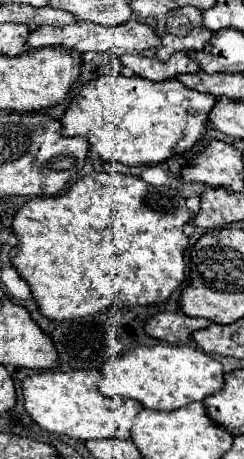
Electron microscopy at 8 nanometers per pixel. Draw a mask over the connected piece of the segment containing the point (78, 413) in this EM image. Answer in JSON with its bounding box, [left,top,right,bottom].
[21,370,141,440]

